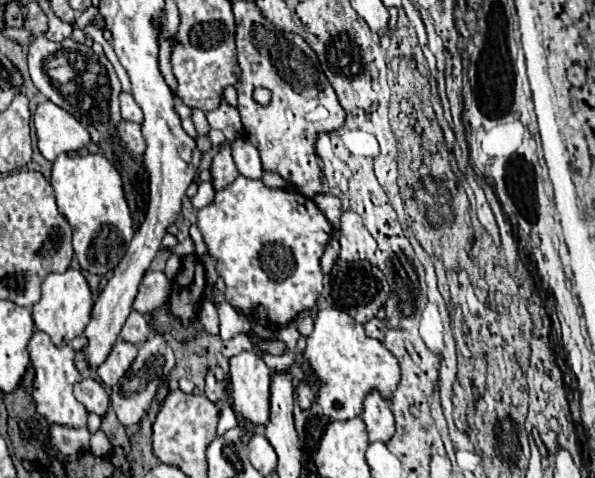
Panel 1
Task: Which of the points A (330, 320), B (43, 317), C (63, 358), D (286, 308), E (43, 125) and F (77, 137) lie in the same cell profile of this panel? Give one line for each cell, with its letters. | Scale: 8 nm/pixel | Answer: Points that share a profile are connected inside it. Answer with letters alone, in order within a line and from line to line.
A
B
C
D
E F

